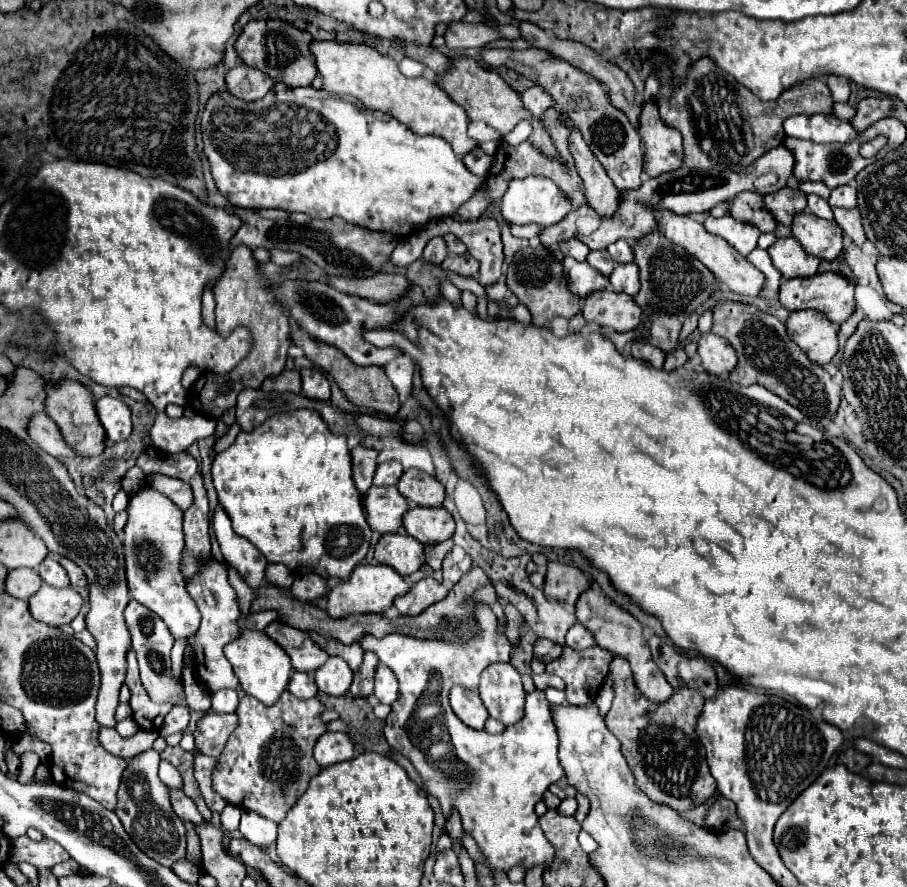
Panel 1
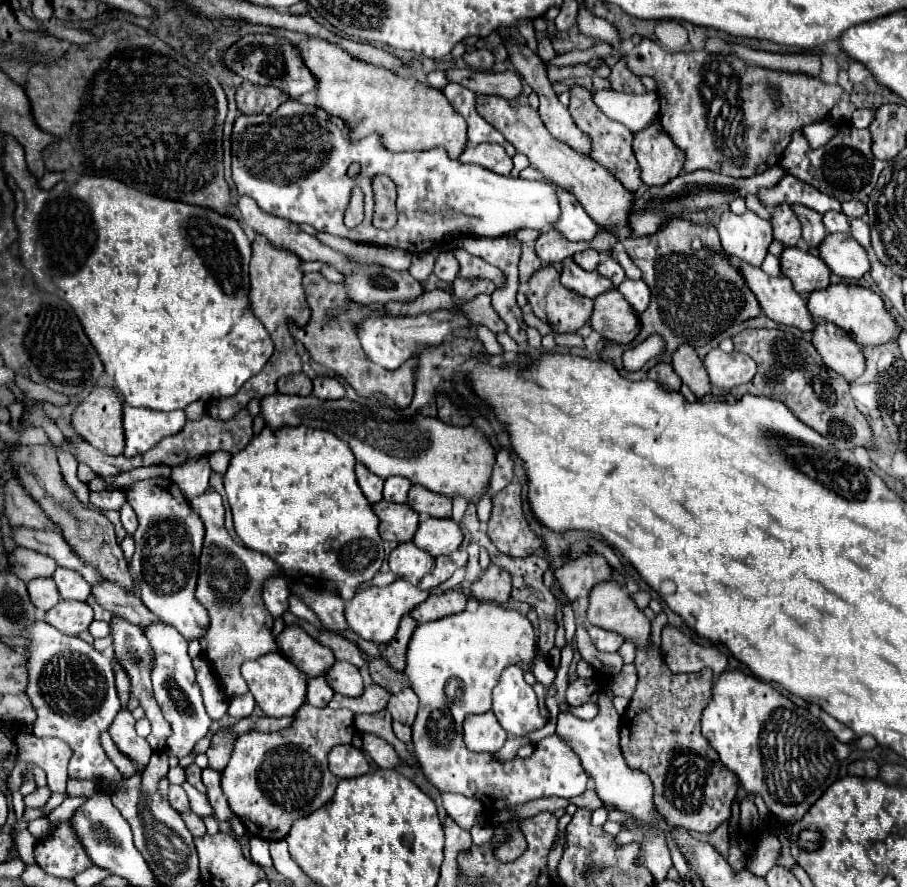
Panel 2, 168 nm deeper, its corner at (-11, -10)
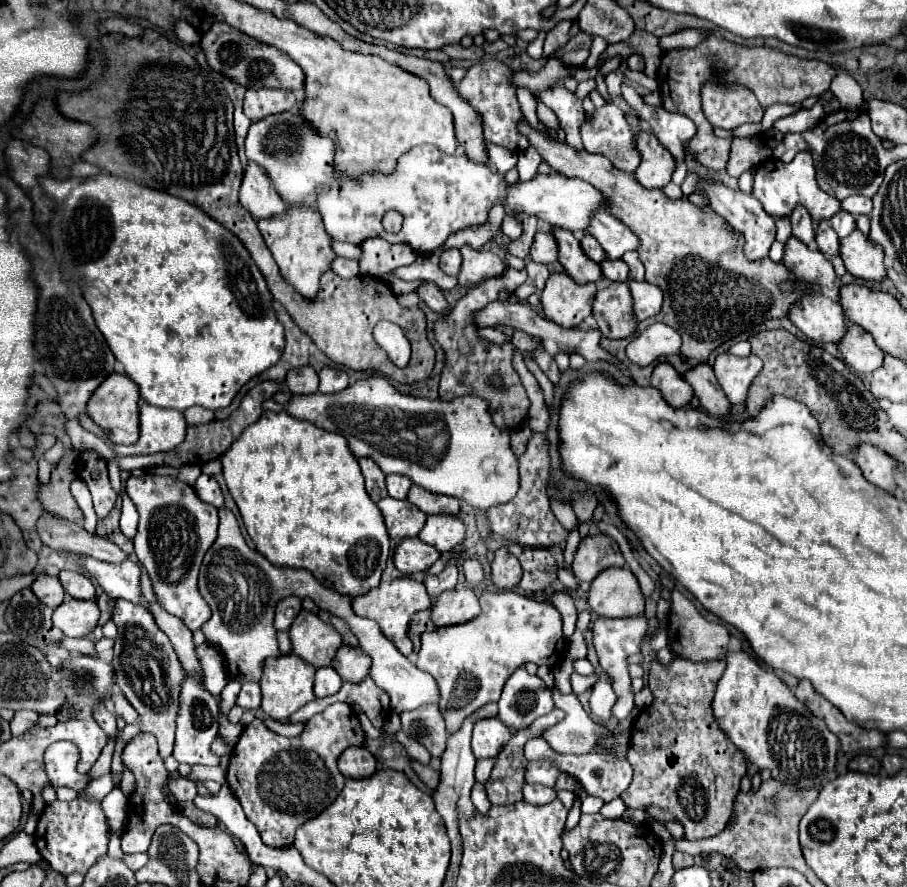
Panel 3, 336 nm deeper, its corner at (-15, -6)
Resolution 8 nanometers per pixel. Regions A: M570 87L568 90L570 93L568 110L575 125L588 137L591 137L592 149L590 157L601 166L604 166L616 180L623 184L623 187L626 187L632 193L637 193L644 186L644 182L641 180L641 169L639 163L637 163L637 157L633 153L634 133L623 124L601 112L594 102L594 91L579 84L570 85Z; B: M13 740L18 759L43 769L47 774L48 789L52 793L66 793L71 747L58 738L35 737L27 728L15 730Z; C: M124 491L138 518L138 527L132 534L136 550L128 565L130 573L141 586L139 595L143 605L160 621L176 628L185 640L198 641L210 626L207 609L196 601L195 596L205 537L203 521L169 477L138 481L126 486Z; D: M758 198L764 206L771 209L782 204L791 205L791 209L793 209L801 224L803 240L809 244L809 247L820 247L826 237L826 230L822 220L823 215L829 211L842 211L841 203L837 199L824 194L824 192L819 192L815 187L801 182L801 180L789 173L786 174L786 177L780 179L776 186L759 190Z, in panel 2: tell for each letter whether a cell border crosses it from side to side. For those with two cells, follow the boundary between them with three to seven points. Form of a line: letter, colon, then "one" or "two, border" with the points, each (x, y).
A: one
B: one
C: one
D: two, border (791, 205), (801, 204), (822, 215)

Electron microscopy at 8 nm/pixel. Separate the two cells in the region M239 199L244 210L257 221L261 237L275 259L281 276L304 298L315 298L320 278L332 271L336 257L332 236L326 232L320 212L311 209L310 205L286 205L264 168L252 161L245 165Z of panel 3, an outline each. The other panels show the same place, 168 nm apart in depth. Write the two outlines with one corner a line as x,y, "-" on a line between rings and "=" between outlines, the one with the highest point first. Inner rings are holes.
248,161
245,165
239,199
240,205
256,221
286,213
286,202
282,200
264,168
256,162
=
287,205
286,213
262,218
257,221
257,226
285,281
304,298
315,298
320,278
332,271
332,263
336,257
332,236
326,232
320,212
311,209
310,205

